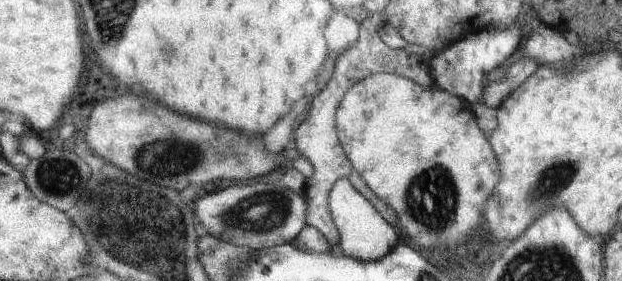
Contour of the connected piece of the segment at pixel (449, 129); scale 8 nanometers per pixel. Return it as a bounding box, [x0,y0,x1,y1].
[336,72,501,247]

